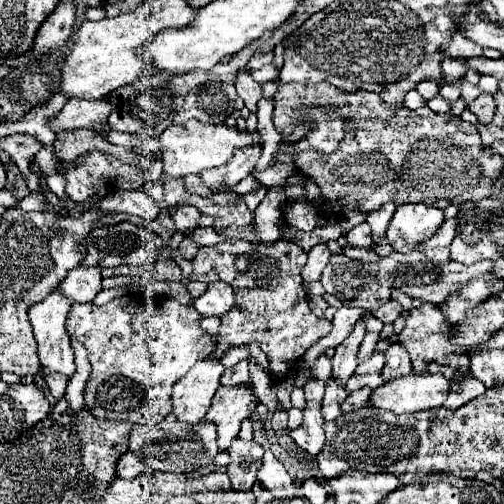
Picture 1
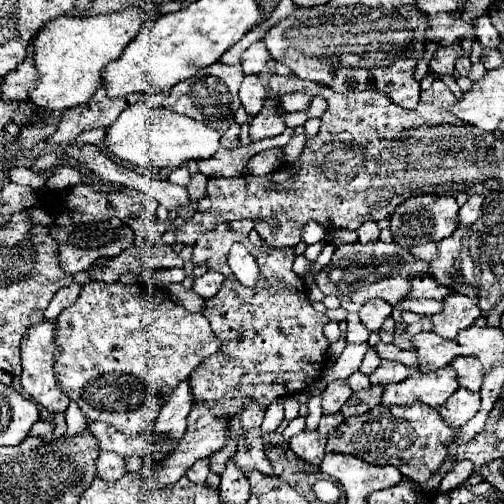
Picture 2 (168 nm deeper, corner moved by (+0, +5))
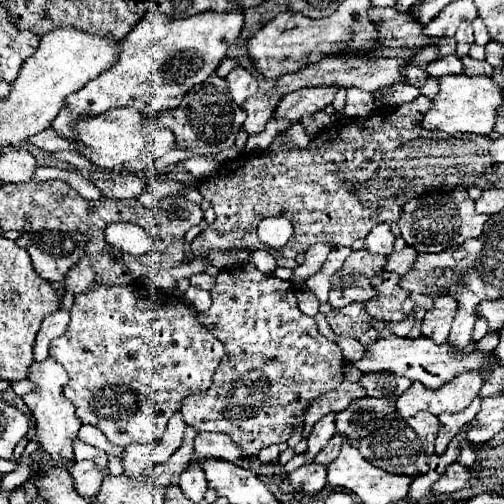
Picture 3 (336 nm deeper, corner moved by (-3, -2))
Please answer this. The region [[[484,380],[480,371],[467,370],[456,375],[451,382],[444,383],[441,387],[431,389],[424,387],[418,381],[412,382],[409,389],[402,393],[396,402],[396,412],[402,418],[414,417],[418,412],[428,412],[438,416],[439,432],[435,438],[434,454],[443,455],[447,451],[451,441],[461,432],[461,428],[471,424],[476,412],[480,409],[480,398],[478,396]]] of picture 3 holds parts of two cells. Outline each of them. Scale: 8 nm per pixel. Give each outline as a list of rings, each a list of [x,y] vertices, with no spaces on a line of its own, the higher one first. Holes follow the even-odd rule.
[[[467,370],[456,375],[451,382],[431,389],[418,381],[412,382],[396,402],[396,412],[402,418],[414,417],[418,412],[439,416],[443,413],[457,413],[469,407],[478,398],[484,380],[480,371]]]
[[[475,398],[469,407],[457,413],[439,414],[439,432],[435,438],[434,454],[443,455],[451,441],[461,432],[461,428],[471,424],[476,412],[480,409],[480,398]]]

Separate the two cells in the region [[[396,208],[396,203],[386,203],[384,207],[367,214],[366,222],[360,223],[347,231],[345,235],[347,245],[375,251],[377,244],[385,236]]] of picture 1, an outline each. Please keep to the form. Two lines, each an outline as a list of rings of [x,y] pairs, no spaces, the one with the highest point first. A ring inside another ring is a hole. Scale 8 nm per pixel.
[[[386,203],[384,207],[367,214],[365,223],[370,225],[373,232],[373,243],[370,246],[370,251],[375,251],[377,244],[381,241],[382,237],[385,236],[388,224],[395,213],[396,208],[396,203]]]
[[[363,222],[349,229],[345,238],[347,239],[347,245],[351,245],[351,247],[370,249],[373,243],[373,232],[370,225]]]

